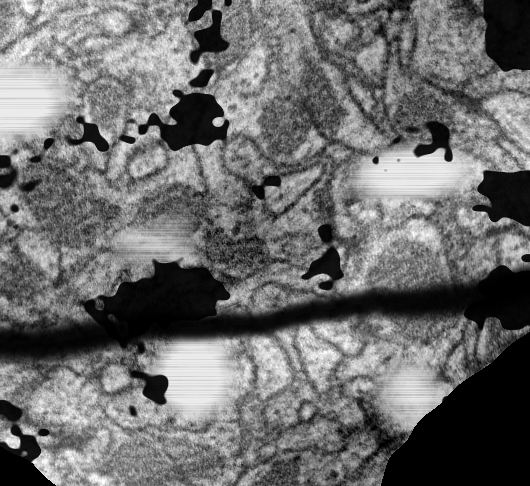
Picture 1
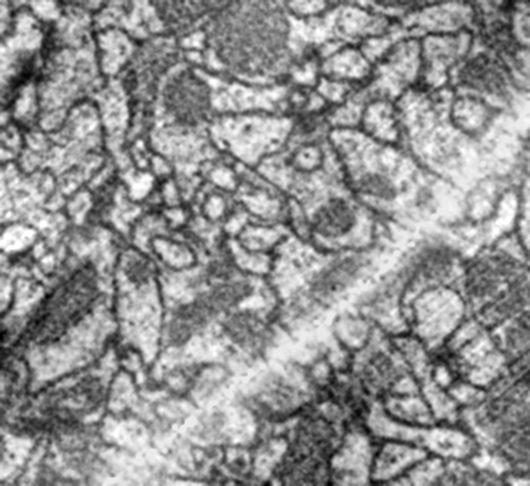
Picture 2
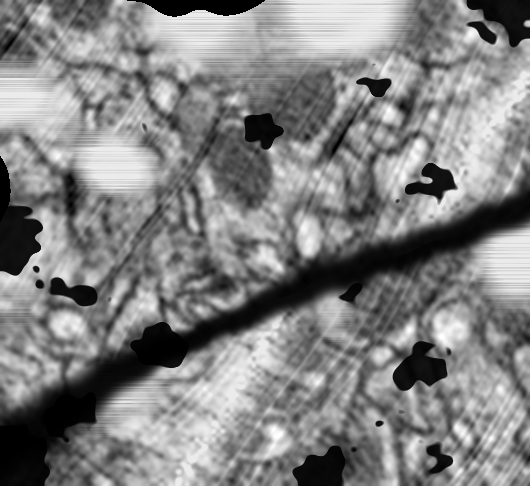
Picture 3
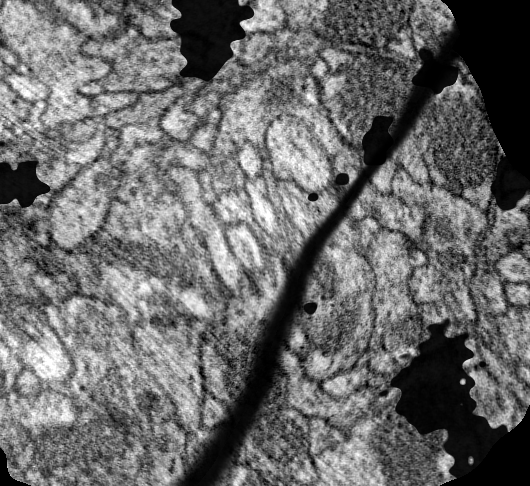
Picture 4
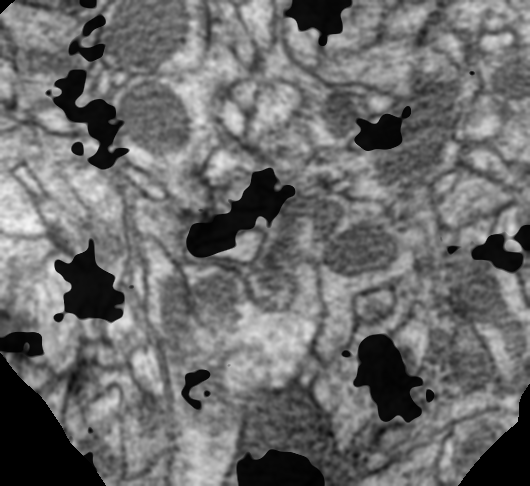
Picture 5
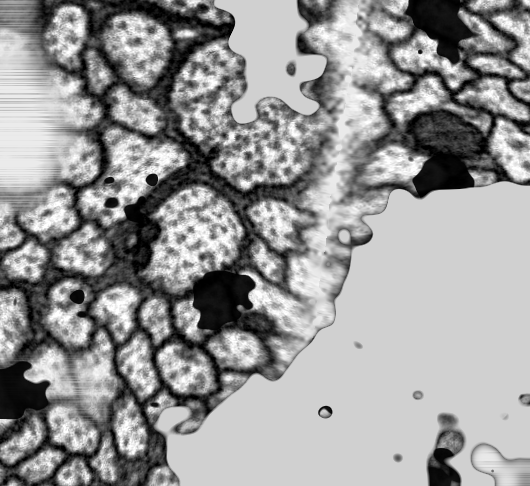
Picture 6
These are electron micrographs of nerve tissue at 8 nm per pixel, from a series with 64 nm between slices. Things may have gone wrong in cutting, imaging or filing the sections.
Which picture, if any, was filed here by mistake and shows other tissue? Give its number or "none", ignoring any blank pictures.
6

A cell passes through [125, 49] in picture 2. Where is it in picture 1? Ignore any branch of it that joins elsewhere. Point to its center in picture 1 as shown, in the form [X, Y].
[516, 256]

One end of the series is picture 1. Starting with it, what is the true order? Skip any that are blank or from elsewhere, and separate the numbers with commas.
1, 5, 3, 2, 4

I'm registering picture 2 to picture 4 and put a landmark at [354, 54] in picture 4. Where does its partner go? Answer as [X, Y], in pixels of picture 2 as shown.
[205, 26]

